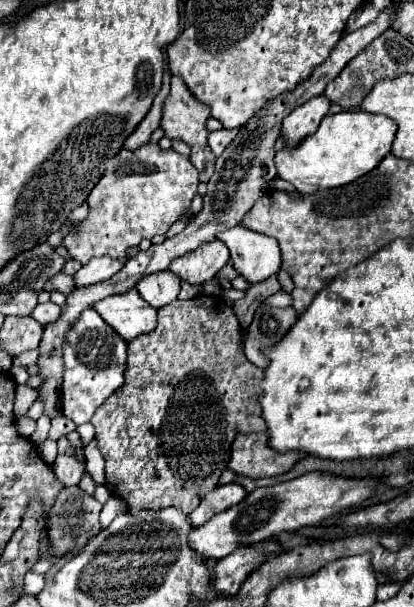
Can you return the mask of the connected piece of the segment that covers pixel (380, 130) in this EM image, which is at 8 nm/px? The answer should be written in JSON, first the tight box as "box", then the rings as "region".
{"box":[275,110,395,194],"region":[[[361,110],[327,114],[319,128],[305,136],[305,142],[299,142],[293,148],[285,146],[275,154],[277,176],[291,182],[301,194],[313,194],[323,188],[349,184],[371,172],[383,160],[383,156],[389,154],[395,130],[395,122],[387,116],[375,116]]]}

